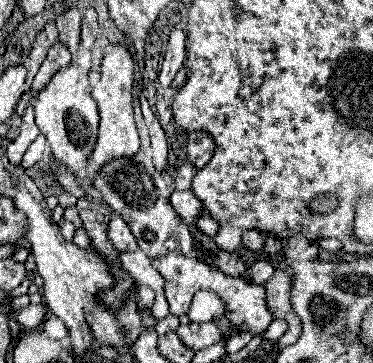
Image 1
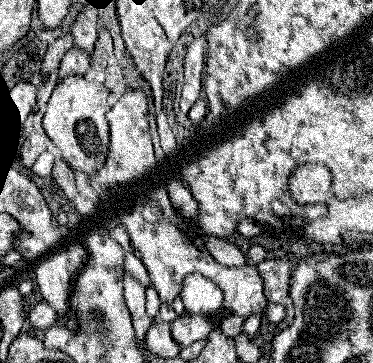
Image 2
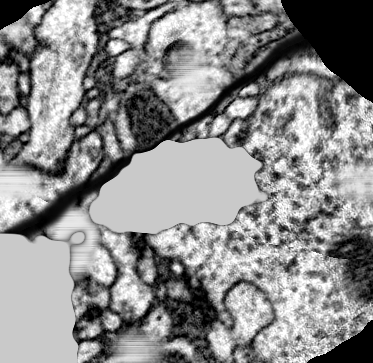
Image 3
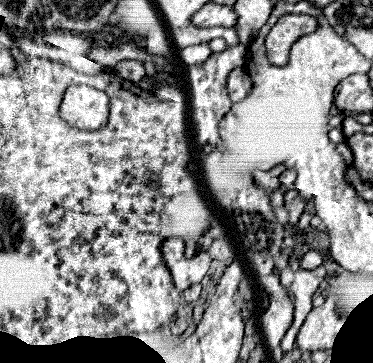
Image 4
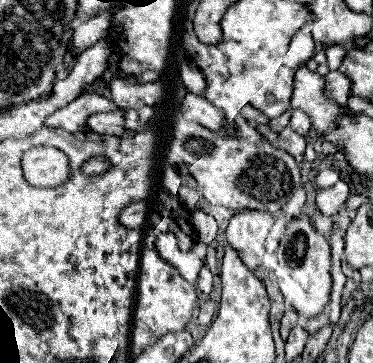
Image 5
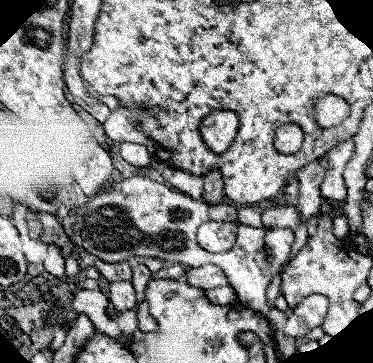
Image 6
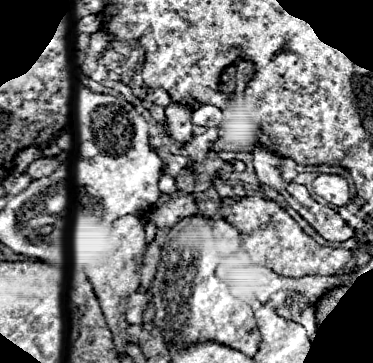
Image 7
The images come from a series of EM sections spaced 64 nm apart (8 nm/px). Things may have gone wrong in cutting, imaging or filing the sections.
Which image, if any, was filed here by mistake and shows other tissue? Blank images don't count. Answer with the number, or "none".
7

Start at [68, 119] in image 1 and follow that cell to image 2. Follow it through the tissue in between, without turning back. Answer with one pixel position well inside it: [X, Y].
[75, 117]

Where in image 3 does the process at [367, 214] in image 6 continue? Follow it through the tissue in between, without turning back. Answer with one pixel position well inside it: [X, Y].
[89, 351]

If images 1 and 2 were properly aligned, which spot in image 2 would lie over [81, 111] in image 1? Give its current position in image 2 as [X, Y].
[92, 128]

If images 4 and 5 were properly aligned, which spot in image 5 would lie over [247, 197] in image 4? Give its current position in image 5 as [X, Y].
[249, 145]

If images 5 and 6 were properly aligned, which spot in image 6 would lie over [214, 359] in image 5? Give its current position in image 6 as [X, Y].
[39, 56]

